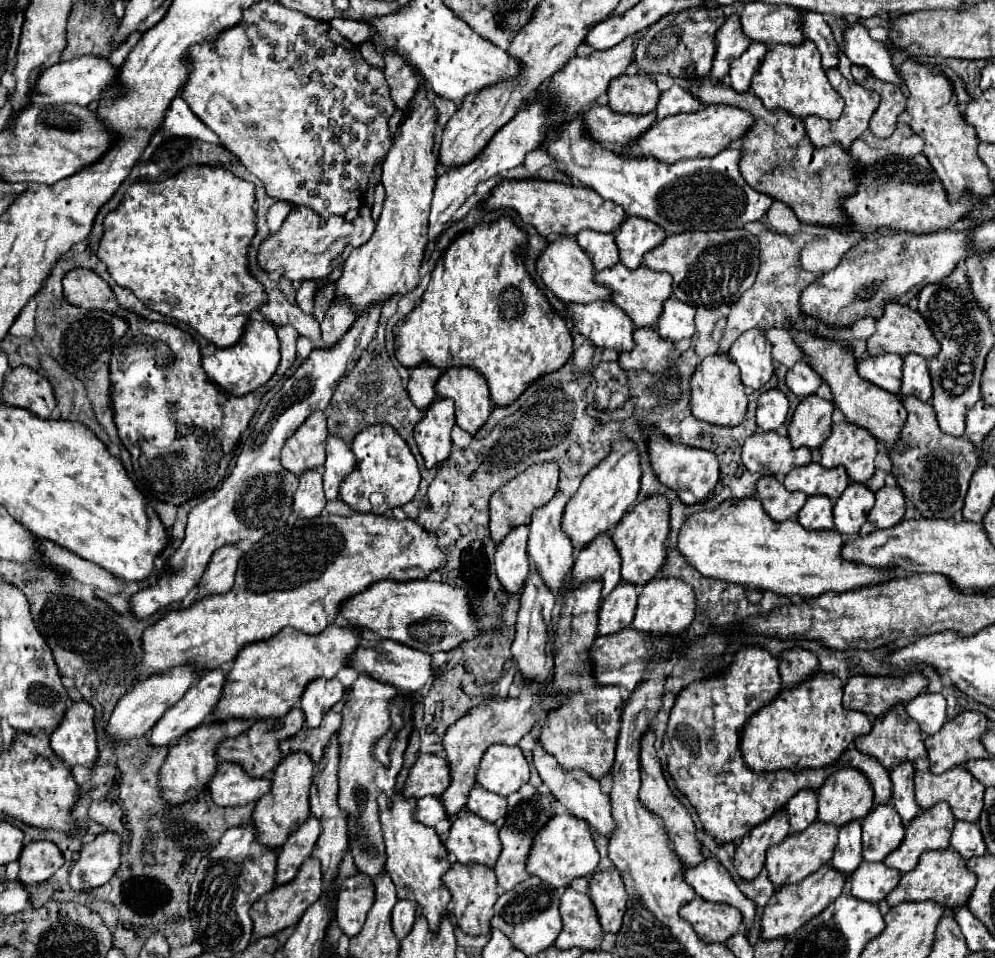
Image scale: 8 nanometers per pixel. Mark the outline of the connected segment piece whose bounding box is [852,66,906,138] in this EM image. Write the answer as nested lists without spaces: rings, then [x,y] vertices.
[[[852,66],[852,74],[856,78],[856,82],[866,88],[866,90],[874,90],[880,94],[882,102],[876,110],[876,114],[870,120],[870,130],[876,138],[888,138],[894,128],[896,128],[896,120],[898,116],[906,110],[906,96],[904,92],[888,82],[876,80],[874,76],[870,76],[870,72],[866,68],[860,66]]]

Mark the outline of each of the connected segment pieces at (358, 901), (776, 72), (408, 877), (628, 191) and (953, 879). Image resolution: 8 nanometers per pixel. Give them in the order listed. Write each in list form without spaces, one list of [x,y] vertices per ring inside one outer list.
[[[354,874],[340,884],[336,902],[336,920],[342,932],[352,938],[356,936],[366,920],[368,910],[374,904],[374,882],[366,874]]]
[[[804,40],[800,46],[772,46],[760,72],[752,78],[752,90],[768,110],[784,110],[802,120],[808,116],[838,120],[844,110],[844,100],[840,100],[840,94],[830,86],[820,64],[820,52],[816,52],[816,46],[810,40]]]
[[[396,790],[394,798],[390,802],[390,808],[388,808],[388,798],[384,794],[378,798],[378,804],[380,804],[380,822],[382,822],[382,830],[384,830],[386,854],[388,854],[386,870],[396,886],[398,898],[414,900],[420,906],[420,912],[426,916],[430,932],[438,934],[440,920],[450,916],[450,910],[448,910],[450,892],[442,882],[444,872],[450,868],[448,850],[440,842],[434,828],[414,822],[416,800],[404,798],[402,792]]]
[[[578,114],[570,124],[564,124],[560,130],[548,134],[548,152],[552,158],[566,164],[566,176],[578,184],[586,184],[594,188],[602,198],[616,202],[624,208],[628,216],[640,216],[644,220],[656,222],[666,232],[686,232],[686,230],[730,230],[730,228],[742,228],[748,222],[760,220],[766,210],[772,204],[772,198],[766,194],[756,192],[750,188],[738,170],[740,150],[722,150],[720,154],[712,158],[694,158],[694,160],[680,160],[676,164],[664,164],[654,158],[628,158],[618,156],[612,150],[602,148],[598,142],[588,138],[588,134],[582,128],[582,114]]]
[[[950,848],[944,852],[924,852],[924,856],[920,856],[920,864],[912,872],[902,876],[900,884],[888,894],[886,902],[888,906],[896,906],[908,900],[934,900],[940,906],[954,910],[966,906],[974,886],[976,886],[976,874],[966,868],[966,862],[962,856],[958,856],[958,852]]]

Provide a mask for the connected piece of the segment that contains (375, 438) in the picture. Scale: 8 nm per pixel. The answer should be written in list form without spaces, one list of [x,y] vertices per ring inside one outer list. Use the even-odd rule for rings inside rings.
[[[370,426],[364,428],[352,442],[352,452],[356,454],[356,468],[354,472],[342,480],[340,484],[340,498],[346,506],[350,506],[354,512],[372,512],[372,514],[386,514],[398,506],[404,506],[406,502],[410,502],[414,498],[414,494],[418,492],[418,484],[420,484],[420,472],[418,472],[418,464],[416,458],[412,456],[408,444],[398,436],[396,430],[392,430],[390,426]]]

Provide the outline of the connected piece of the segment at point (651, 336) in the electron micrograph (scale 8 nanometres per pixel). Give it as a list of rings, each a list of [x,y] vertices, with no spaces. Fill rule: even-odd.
[[[652,326],[636,328],[634,336],[636,348],[632,348],[632,352],[624,352],[624,356],[618,356],[618,364],[624,370],[648,370],[660,374],[680,358],[680,352],[674,348],[674,344],[660,338]]]

